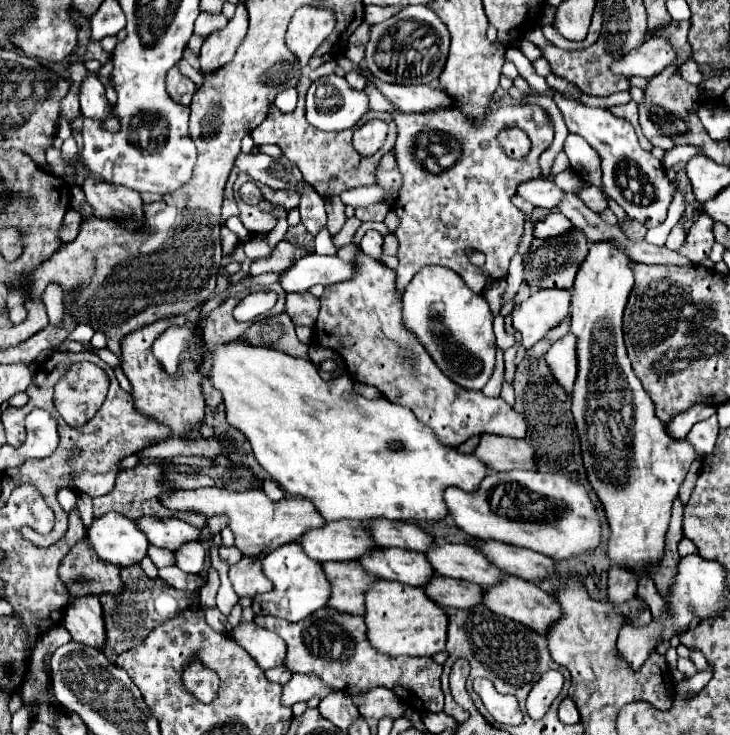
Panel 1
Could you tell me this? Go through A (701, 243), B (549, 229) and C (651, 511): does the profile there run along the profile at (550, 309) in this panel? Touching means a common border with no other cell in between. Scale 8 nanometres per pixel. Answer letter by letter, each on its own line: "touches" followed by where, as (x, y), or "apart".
A: apart
B: apart
C: touches (570, 303)

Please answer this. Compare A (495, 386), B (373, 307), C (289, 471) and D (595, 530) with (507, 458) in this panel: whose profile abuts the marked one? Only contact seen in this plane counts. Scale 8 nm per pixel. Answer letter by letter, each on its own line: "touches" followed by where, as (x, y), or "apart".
A: apart
B: touches (502, 435)
C: touches (482, 460)
D: touches (515, 469)

